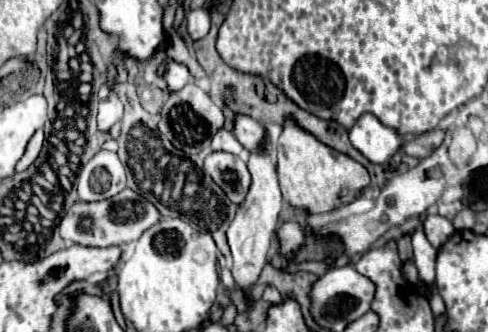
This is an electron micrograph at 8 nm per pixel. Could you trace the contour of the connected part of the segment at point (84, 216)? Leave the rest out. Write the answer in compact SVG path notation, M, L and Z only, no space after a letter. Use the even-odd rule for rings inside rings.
M124 189L114 197L114 203L110 199L96 203L76 201L70 207L70 211L64 213L58 227L64 241L90 245L90 247L110 247L110 245L124 245L128 241L136 241L146 229L156 225L160 219L162 215L150 201L146 201L142 195L134 193L132 189Z

